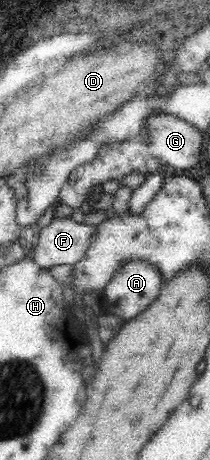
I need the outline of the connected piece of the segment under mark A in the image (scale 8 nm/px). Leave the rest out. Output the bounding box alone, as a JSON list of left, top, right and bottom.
[101,258,163,321]

